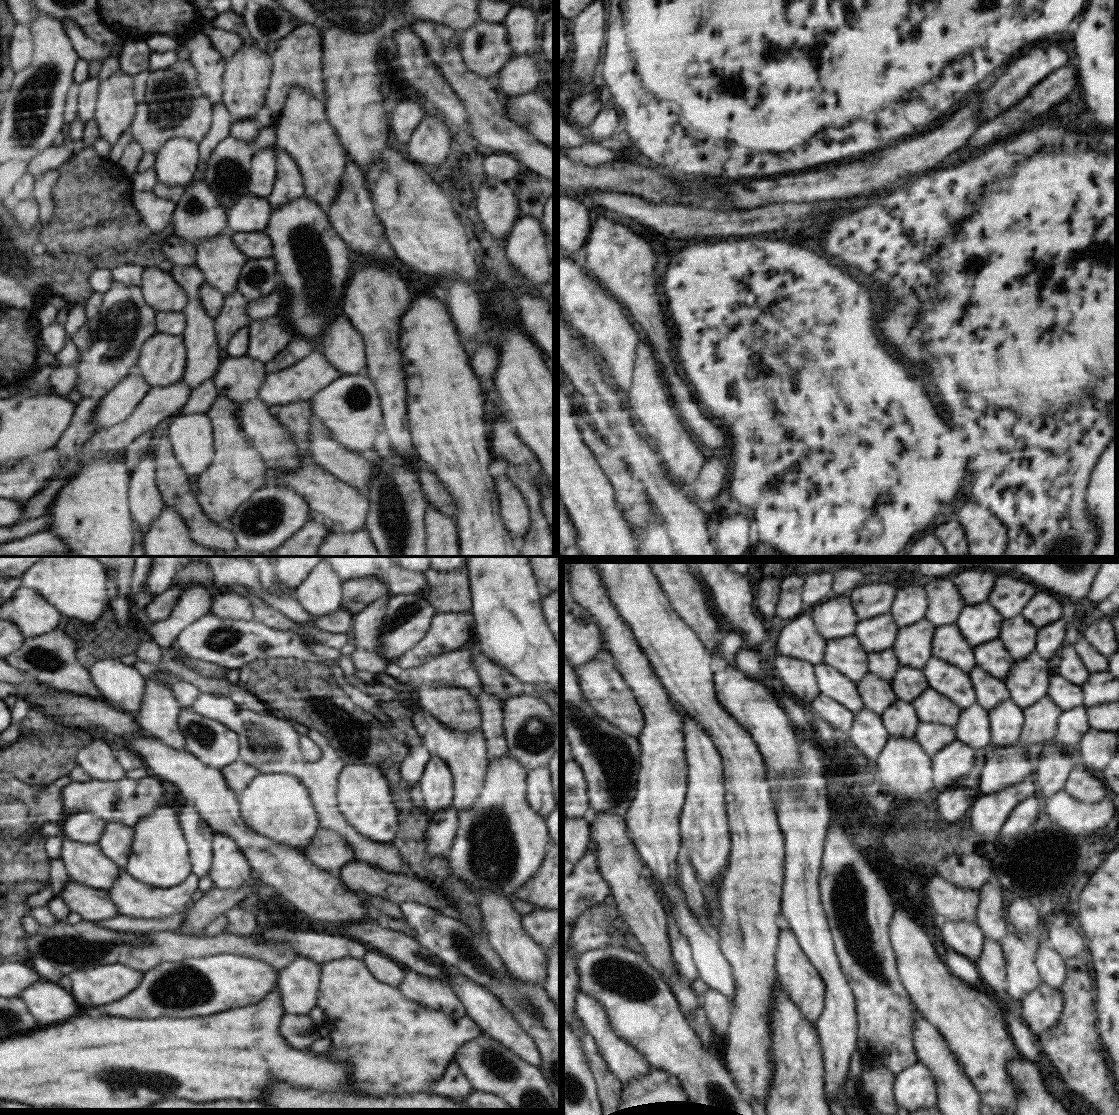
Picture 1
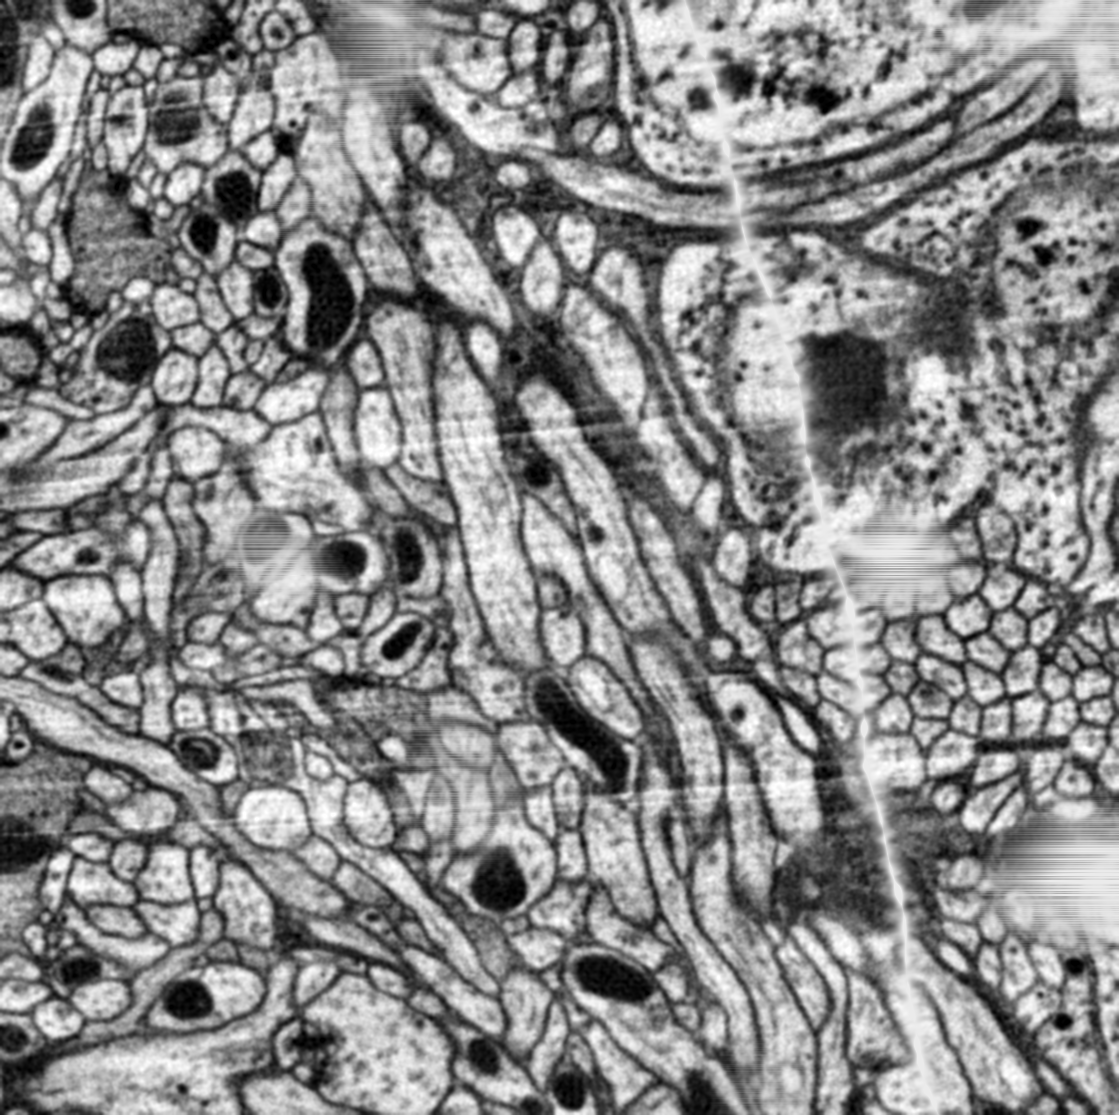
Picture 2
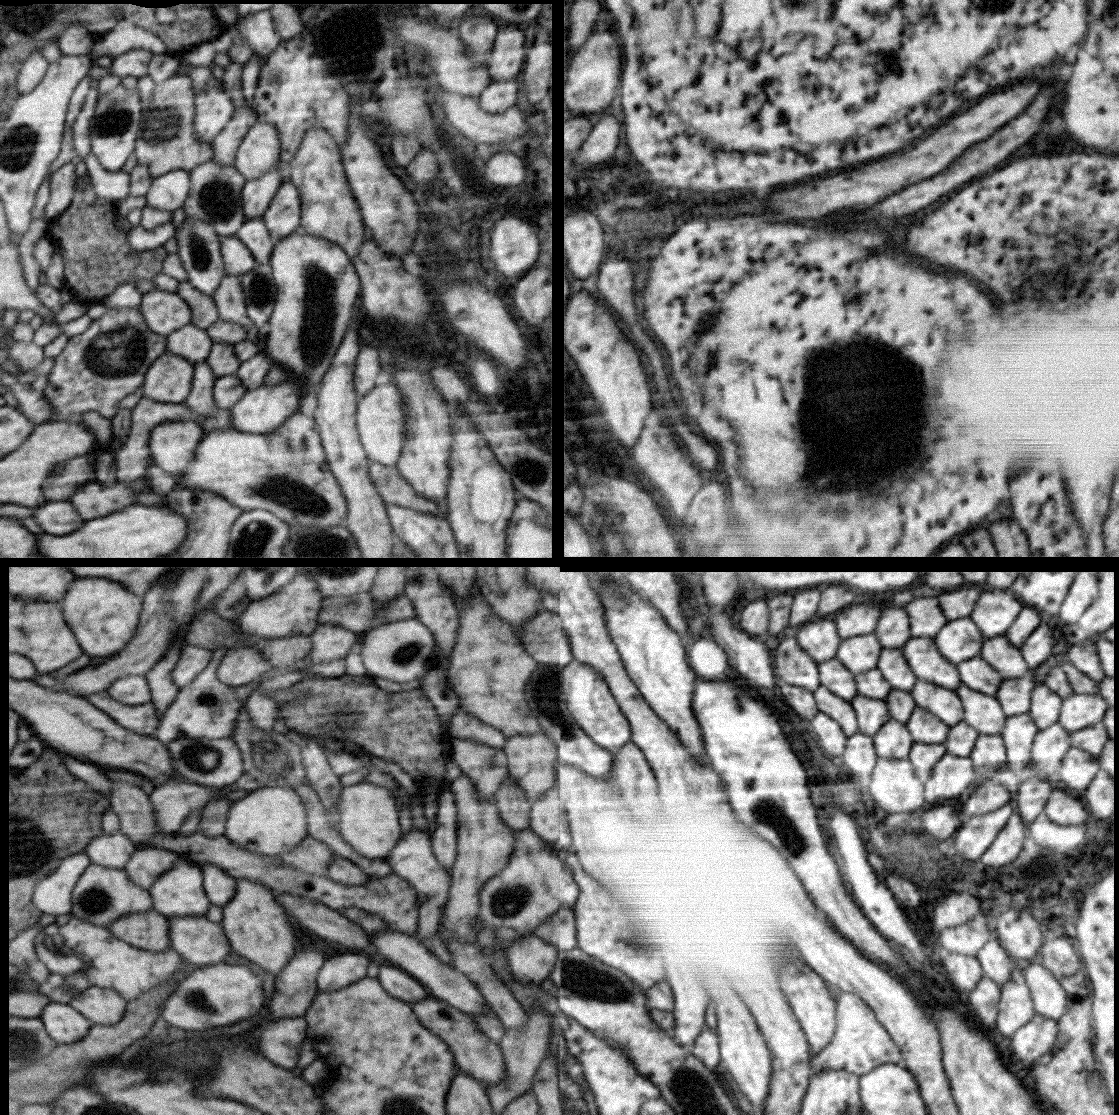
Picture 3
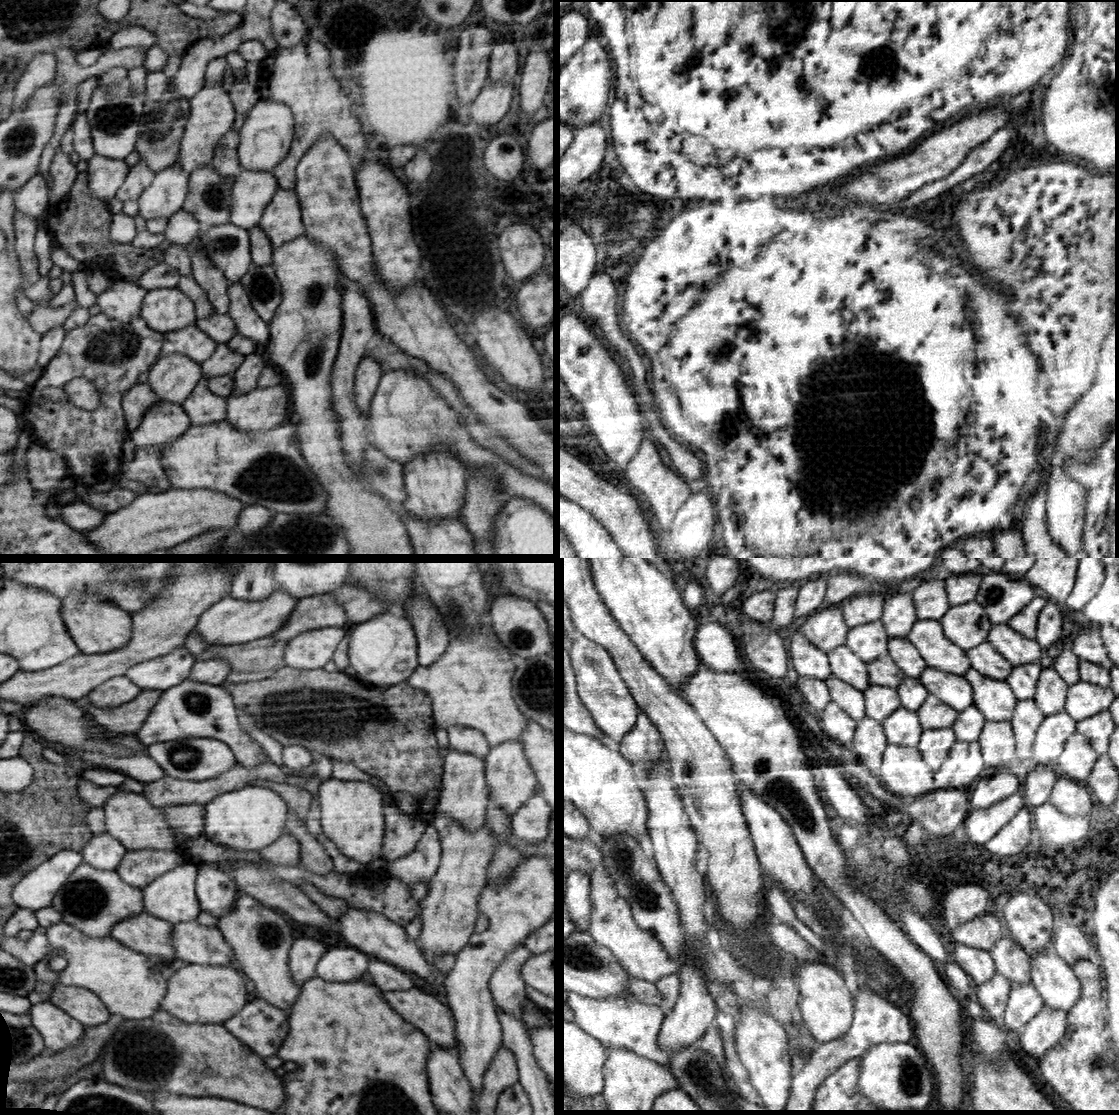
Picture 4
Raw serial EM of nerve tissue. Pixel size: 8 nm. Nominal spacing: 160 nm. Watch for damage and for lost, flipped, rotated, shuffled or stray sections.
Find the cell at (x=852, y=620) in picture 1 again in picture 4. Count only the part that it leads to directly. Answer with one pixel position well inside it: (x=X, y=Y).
(x=828, y=631)

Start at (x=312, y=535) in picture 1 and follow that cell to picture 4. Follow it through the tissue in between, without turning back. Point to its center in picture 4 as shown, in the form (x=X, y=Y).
(x=230, y=622)

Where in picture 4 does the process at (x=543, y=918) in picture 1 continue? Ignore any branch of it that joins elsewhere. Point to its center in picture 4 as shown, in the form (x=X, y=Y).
(x=508, y=989)

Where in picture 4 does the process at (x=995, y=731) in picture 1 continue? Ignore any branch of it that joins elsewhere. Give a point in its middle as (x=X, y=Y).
(x=998, y=741)

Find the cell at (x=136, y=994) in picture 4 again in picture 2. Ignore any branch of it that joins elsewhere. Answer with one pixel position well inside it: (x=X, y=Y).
(x=137, y=954)

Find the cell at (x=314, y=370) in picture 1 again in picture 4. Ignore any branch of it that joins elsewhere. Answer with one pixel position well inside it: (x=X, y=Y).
(x=261, y=409)

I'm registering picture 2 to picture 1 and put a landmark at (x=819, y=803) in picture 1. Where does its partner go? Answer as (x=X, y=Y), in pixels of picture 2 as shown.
(x=815, y=803)

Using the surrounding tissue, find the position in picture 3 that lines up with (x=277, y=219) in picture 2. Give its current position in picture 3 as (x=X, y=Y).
(x=268, y=217)

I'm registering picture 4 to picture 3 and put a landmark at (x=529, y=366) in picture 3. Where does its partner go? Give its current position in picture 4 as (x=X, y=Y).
(x=530, y=358)

